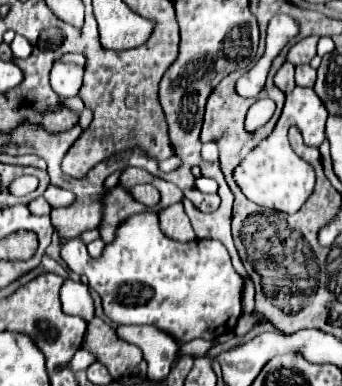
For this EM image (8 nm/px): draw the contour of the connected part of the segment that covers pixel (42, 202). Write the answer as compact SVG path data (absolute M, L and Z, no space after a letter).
M43 196L32 200L28 204L28 209L30 210L30 212L32 212L32 214L38 216L50 215L50 212L52 210L51 206Z

